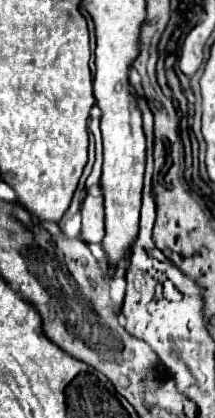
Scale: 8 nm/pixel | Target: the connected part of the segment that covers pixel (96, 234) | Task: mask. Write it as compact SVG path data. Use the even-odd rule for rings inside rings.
M95 186L87 192L87 198L81 206L81 216L83 216L83 224L81 224L81 240L91 244L101 244L103 236L105 236L105 228L103 228L103 194L101 188Z

